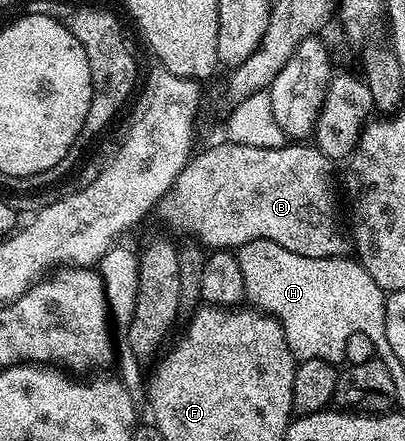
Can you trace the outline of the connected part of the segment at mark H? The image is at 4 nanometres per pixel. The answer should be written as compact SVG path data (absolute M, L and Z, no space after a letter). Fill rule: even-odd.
M253 240L238 247L241 274L245 276L247 289L246 301L256 310L270 314L280 324L289 340L289 348L299 361L325 360L332 361L331 338L351 338L354 334L364 334L367 338L385 339L385 304L387 294L365 272L363 265L351 256L338 258L310 258L297 256L289 248L281 248L273 240Z

